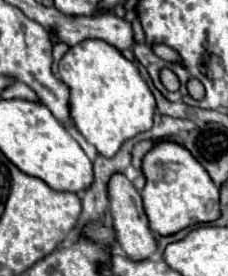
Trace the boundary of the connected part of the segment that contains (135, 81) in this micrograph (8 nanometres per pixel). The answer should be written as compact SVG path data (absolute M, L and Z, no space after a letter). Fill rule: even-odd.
M83 40L69 48L69 52L59 62L59 78L69 86L69 118L73 126L81 132L81 136L97 148L97 152L105 158L113 158L125 140L147 132L153 126L155 114L155 98L149 86L141 80L139 70L121 56L117 48L103 40Z

